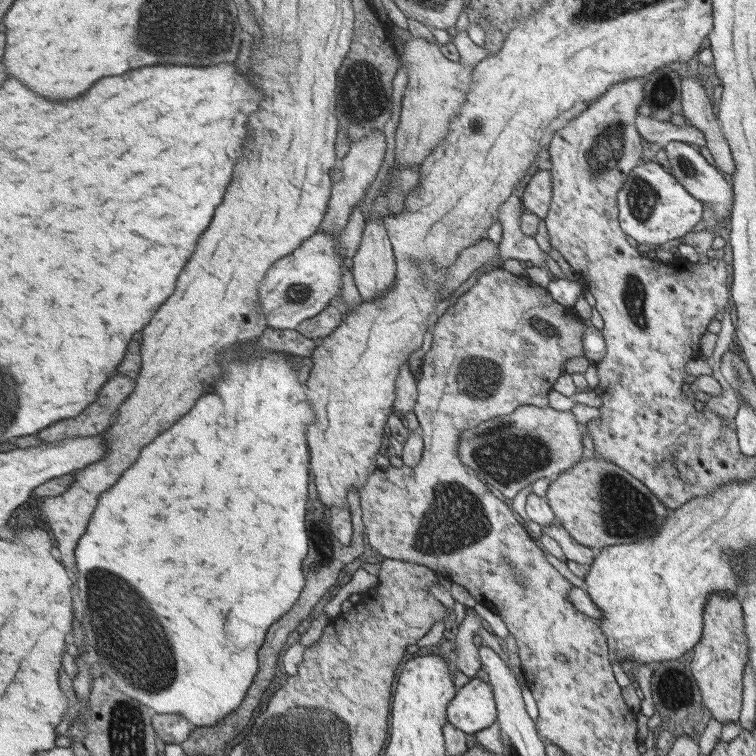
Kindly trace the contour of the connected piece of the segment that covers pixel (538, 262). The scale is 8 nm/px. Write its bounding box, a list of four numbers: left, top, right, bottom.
[493,188,544,269]

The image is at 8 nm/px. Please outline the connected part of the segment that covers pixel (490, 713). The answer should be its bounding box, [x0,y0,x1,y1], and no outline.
[447,676,496,736]

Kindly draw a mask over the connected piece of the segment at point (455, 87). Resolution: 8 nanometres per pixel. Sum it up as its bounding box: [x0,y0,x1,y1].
[393,36,472,169]

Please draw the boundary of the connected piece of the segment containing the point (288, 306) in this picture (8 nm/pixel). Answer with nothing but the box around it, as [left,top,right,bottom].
[260,231,341,330]

